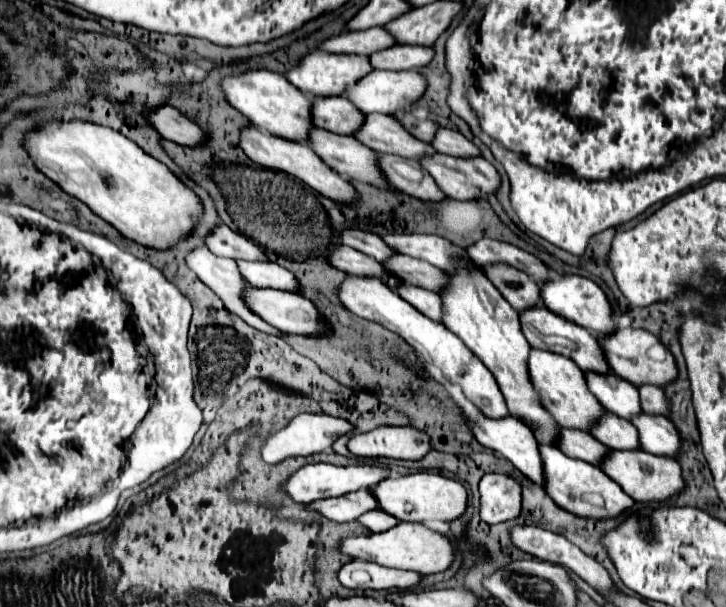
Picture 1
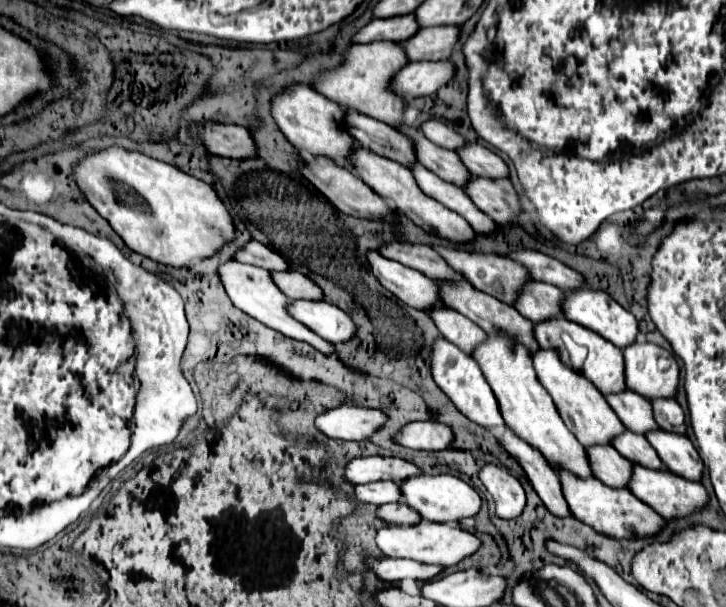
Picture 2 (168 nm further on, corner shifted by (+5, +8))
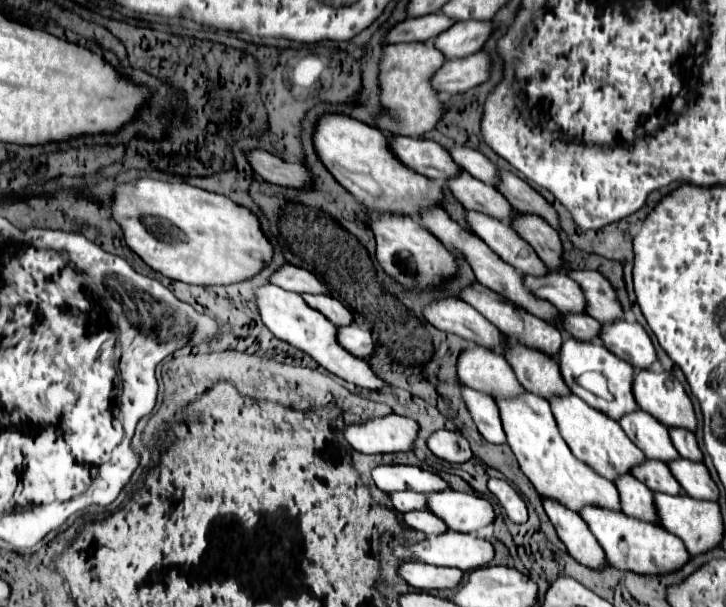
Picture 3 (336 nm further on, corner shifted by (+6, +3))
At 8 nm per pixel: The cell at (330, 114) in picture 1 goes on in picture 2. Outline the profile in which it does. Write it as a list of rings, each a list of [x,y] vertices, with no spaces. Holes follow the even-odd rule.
[[[347,112],[345,118],[347,130],[351,136],[355,136],[363,148],[371,148],[371,152],[389,158],[393,162],[399,162],[409,168],[409,164],[417,162],[417,154],[413,152],[413,144],[409,144],[407,136],[401,136],[397,128],[387,126],[379,120],[373,120],[369,116],[363,116],[359,112]]]

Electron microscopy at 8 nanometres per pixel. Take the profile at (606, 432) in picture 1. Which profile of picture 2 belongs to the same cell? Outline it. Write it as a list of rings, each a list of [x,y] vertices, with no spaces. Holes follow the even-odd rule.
[[[625,430],[621,436],[617,436],[613,440],[613,448],[633,464],[645,464],[645,468],[665,468],[657,452],[649,448],[647,438],[631,430]]]

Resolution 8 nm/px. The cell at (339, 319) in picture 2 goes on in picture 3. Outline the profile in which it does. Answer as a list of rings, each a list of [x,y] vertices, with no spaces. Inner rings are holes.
[[[356,323],[338,327],[336,341],[348,353],[352,353],[352,355],[356,355],[360,359],[364,359],[364,357],[368,357],[368,353],[372,353],[372,337],[370,337],[368,329],[364,329],[364,327],[360,329]]]

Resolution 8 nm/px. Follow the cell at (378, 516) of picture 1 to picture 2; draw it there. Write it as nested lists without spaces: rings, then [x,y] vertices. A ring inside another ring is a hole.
[[[403,502],[379,506],[377,516],[389,524],[419,524],[423,520],[421,516],[417,516],[417,512],[413,512],[413,508]]]

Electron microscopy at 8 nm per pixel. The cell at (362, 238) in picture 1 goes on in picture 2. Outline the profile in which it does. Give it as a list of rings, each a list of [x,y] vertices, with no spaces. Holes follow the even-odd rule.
[[[391,242],[385,248],[381,248],[381,256],[393,258],[409,268],[415,268],[423,272],[425,276],[433,280],[465,280],[461,274],[453,272],[449,264],[445,264],[443,256],[435,252],[431,246],[419,246],[419,244],[409,244],[409,242]]]

